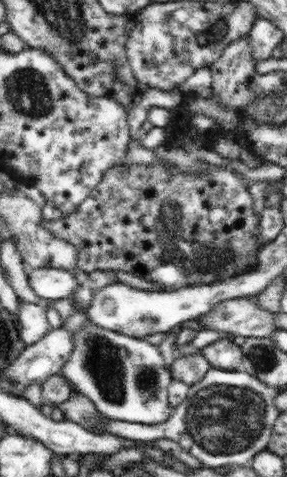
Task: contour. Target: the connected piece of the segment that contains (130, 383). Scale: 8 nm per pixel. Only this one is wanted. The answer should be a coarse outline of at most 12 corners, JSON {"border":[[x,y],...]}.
{"border":[[63,317],[61,374],[110,420],[174,412],[158,345]]}

